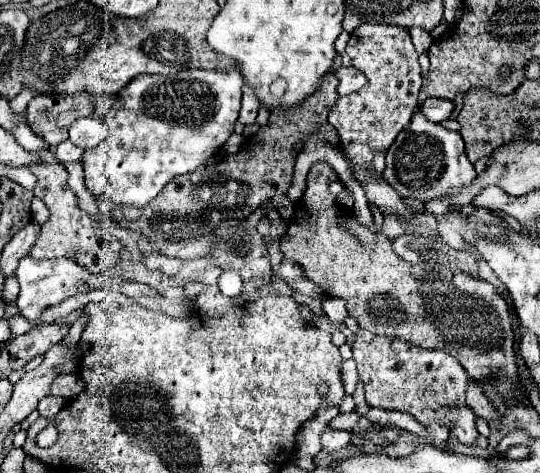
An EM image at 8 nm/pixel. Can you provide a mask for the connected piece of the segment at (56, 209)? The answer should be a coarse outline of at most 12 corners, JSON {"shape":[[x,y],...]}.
{"shape":[[62,165],[30,167],[48,209],[30,257],[98,267],[102,227]]}

